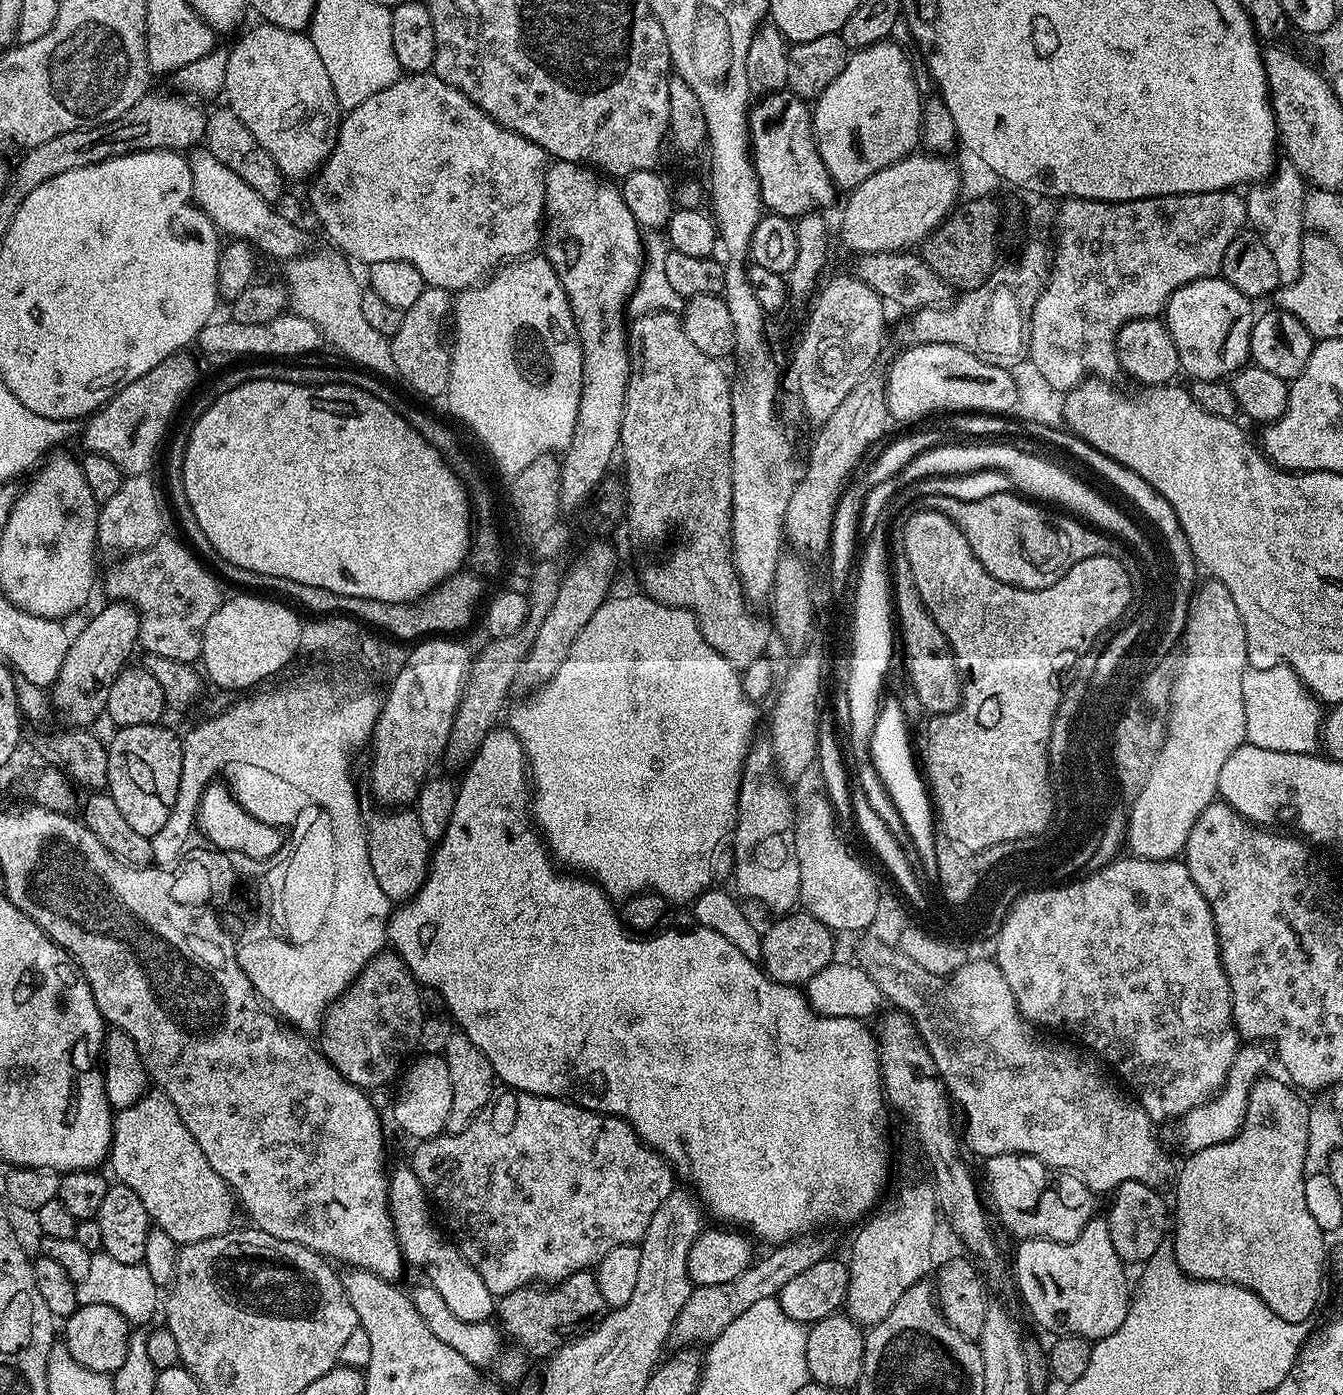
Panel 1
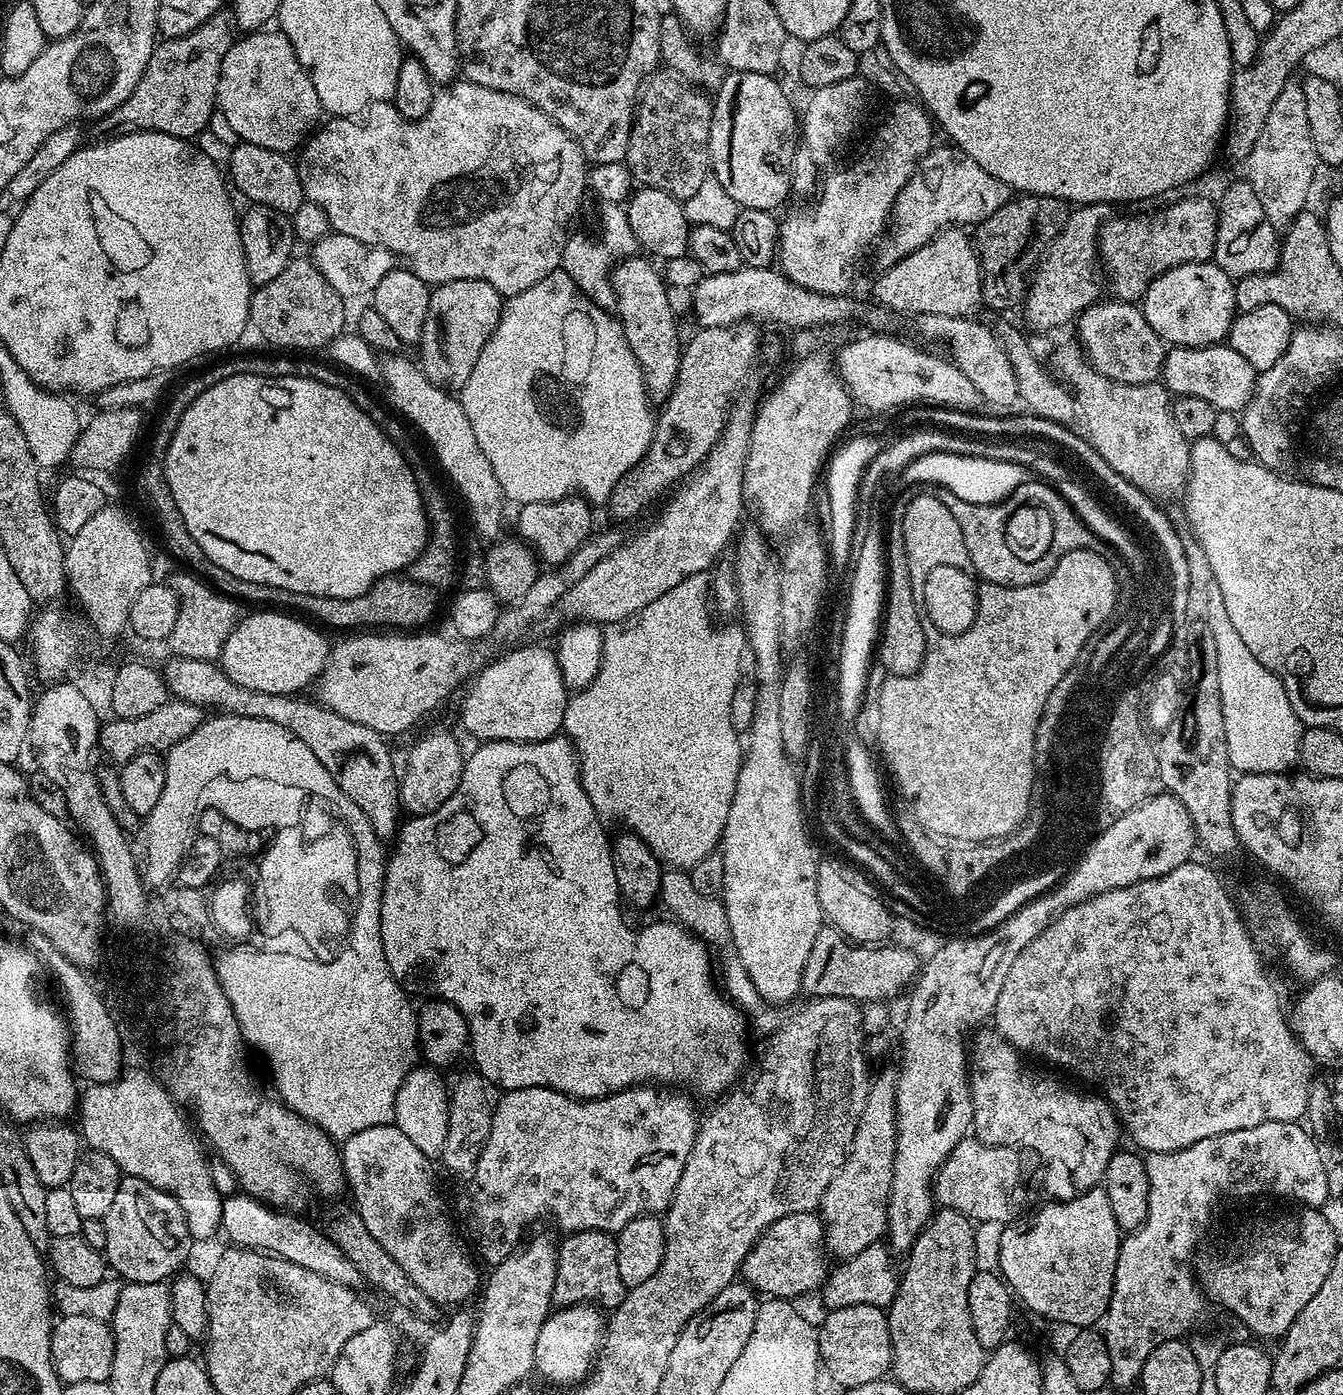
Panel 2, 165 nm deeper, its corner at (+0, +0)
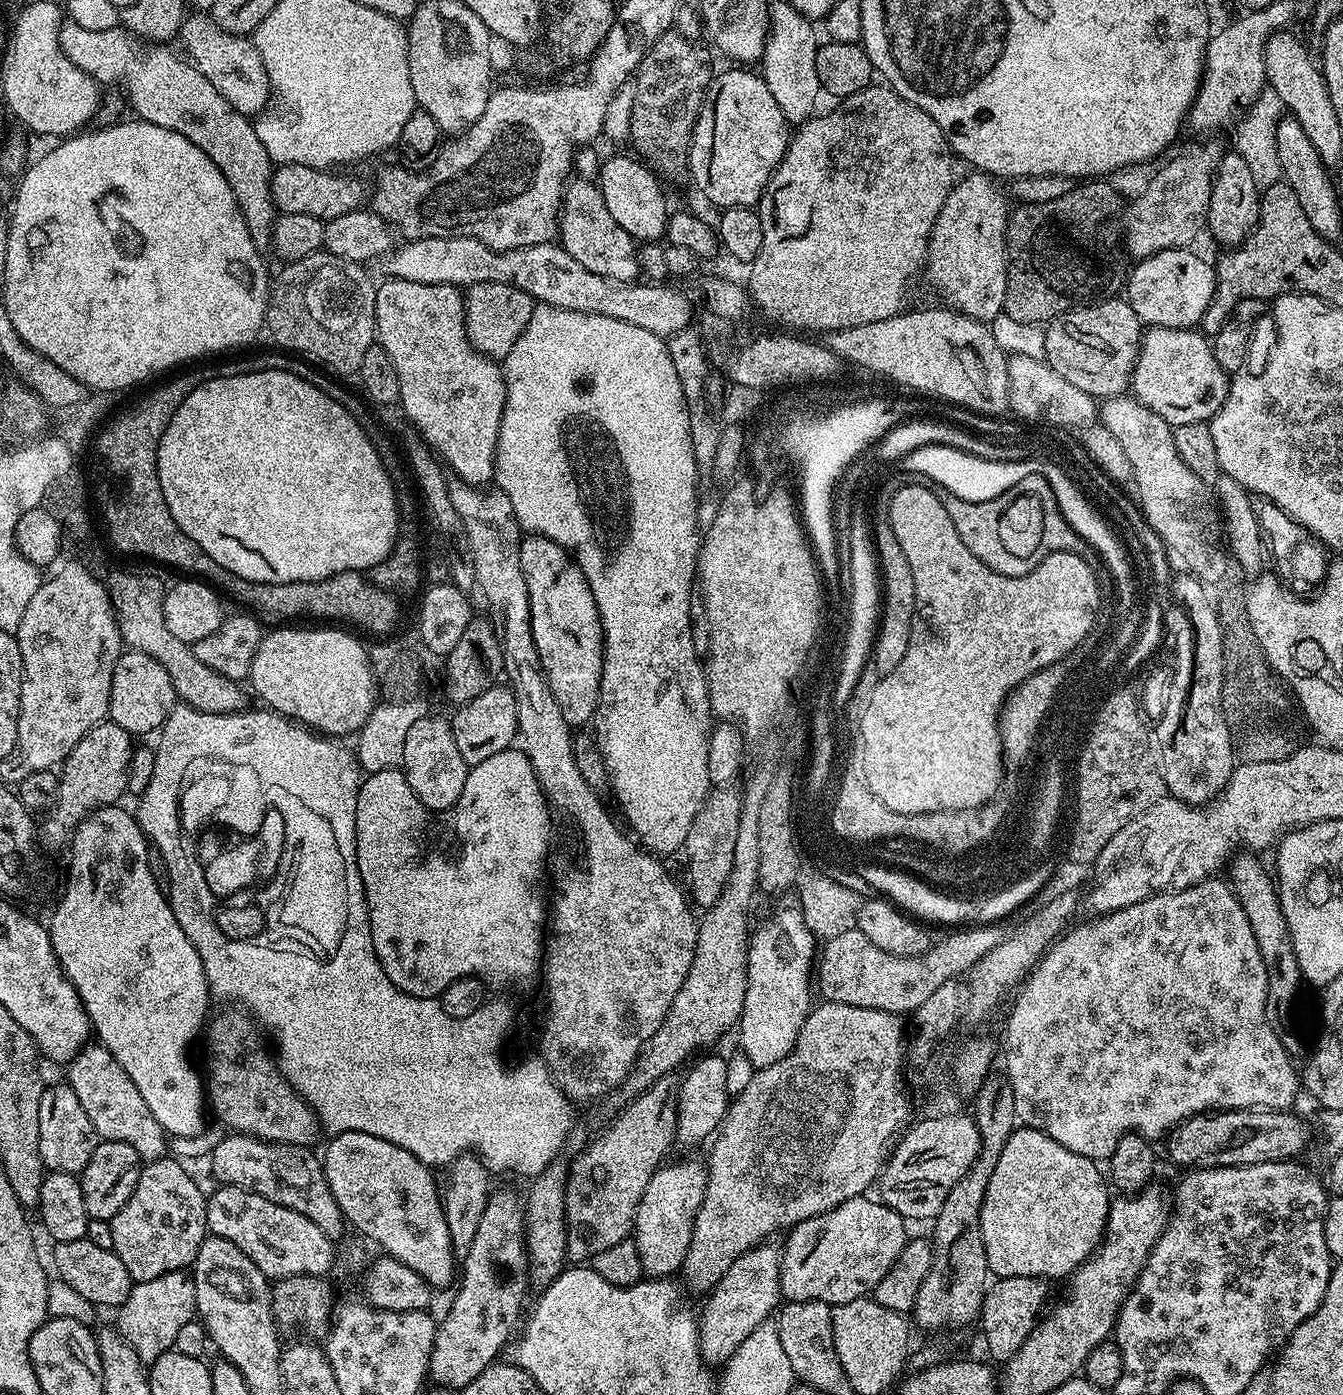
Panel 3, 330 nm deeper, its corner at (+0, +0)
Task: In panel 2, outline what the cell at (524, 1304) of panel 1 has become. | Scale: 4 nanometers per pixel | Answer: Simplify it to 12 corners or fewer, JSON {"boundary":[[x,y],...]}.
{"boundary":[[573,1232],[556,1252],[557,1309],[611,1310],[628,1287],[611,1232]]}

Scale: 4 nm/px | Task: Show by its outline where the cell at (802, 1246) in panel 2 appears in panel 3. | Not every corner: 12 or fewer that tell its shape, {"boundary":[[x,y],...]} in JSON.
{"boundary":[[855,1196],[796,1224],[780,1254],[785,1301],[875,1293],[910,1233]]}

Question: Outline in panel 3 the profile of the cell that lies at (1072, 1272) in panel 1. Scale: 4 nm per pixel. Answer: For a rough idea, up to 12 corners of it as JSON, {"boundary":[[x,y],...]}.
{"boundary":[[1017,1127],[990,1174],[989,1273],[1071,1277],[1104,1239],[1101,1165]]}

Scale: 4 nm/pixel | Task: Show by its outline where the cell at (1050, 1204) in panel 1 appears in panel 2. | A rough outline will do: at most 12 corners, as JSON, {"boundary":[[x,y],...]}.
{"boundary":[[966,1138],[936,1172],[934,1200],[973,1222],[1017,1219],[1025,1153]]}

